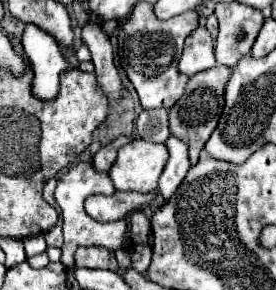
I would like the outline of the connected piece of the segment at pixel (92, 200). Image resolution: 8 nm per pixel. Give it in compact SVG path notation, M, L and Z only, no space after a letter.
M116 191L112 195L90 195L86 199L86 211L102 223L120 221L126 219L134 209L140 209L142 205L150 203L154 199L154 193L142 195L134 191Z

